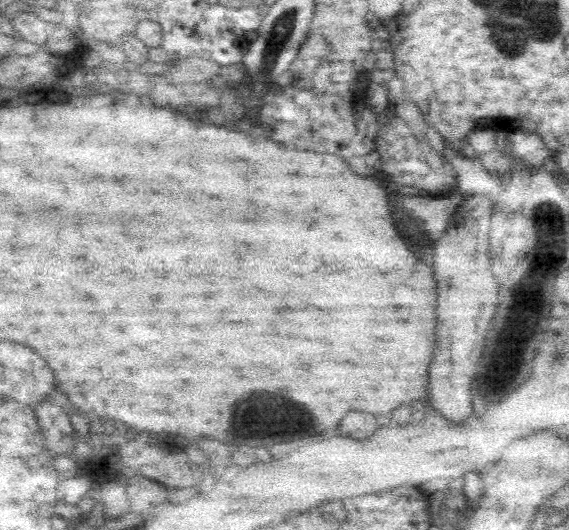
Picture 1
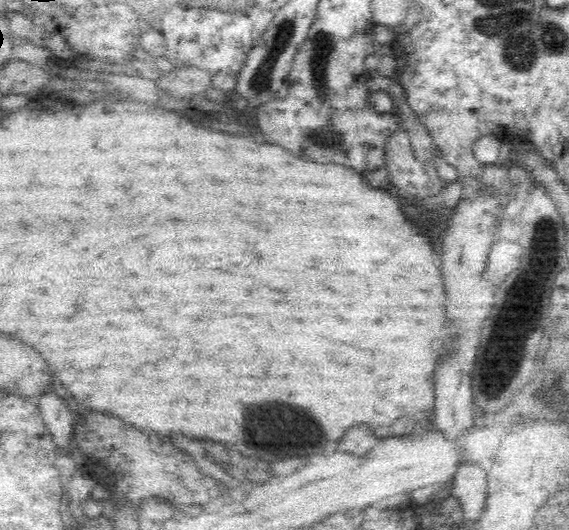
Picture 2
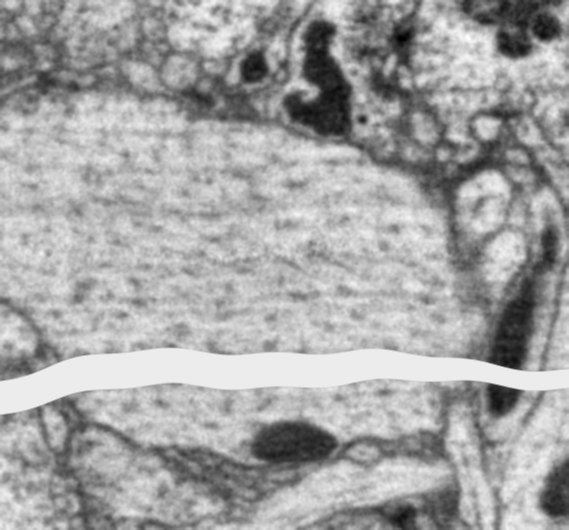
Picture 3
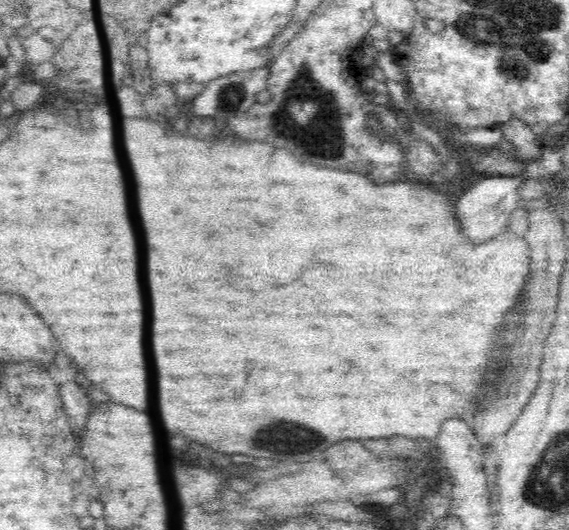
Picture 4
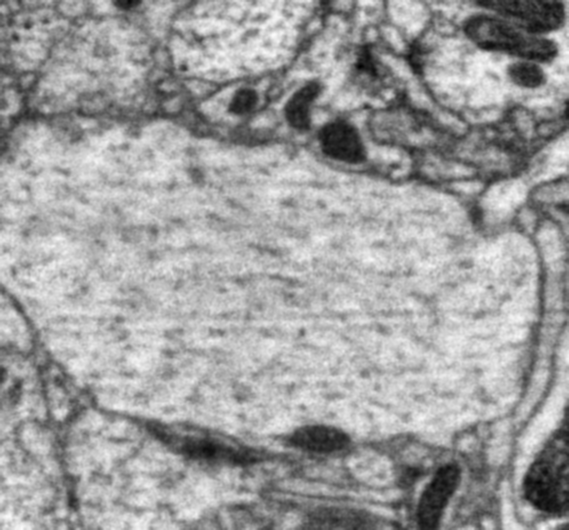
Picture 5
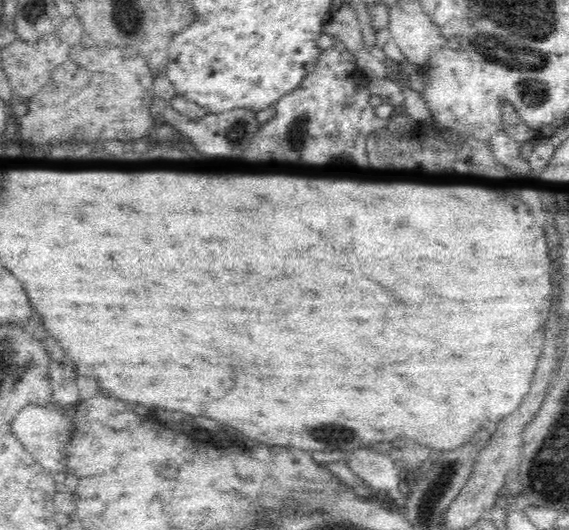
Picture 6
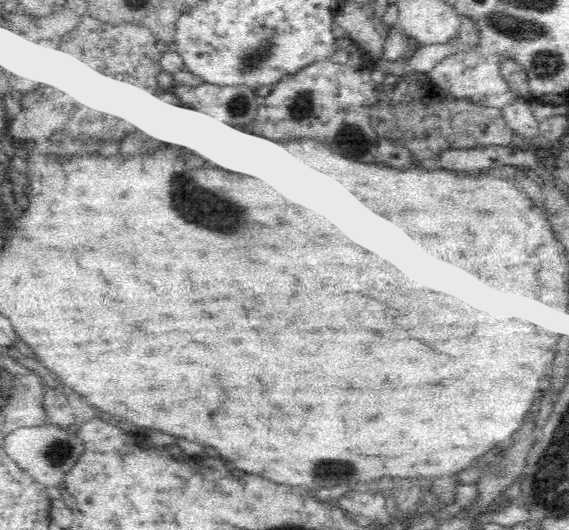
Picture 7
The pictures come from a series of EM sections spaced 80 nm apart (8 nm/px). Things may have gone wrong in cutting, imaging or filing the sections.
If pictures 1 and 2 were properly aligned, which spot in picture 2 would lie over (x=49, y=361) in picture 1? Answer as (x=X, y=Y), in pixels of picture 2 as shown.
(x=49, y=362)

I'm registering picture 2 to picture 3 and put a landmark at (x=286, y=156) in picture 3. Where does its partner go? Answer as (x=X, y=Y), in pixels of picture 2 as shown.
(x=290, y=178)

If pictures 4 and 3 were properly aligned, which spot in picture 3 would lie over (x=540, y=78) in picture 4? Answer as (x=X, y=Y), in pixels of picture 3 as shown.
(x=545, y=61)

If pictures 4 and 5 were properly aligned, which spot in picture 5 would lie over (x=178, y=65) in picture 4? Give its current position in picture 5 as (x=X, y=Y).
(x=198, y=60)

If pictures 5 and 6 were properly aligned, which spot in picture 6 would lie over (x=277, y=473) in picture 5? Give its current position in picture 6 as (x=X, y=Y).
(x=278, y=462)

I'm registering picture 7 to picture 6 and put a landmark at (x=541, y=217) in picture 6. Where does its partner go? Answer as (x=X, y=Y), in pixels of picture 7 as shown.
(x=546, y=221)

